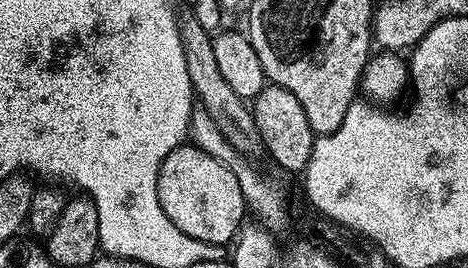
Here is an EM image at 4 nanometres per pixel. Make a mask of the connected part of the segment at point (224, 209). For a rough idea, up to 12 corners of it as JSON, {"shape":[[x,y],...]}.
{"shape":[[194,144],[158,168],[181,232],[228,245],[248,211],[237,176]]}

